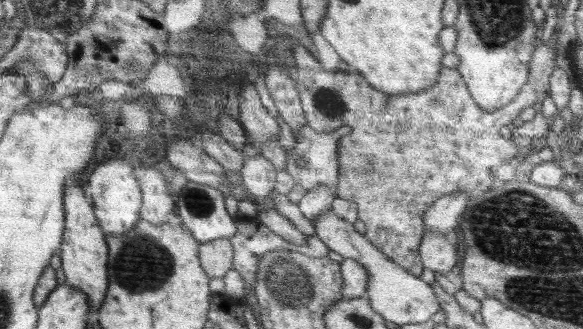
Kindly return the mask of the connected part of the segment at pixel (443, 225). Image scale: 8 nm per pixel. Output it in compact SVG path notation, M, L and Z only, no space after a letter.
M455 192L435 201L426 213L426 232L435 234L449 234L456 229L461 213L465 211L467 201L471 194L467 192Z

